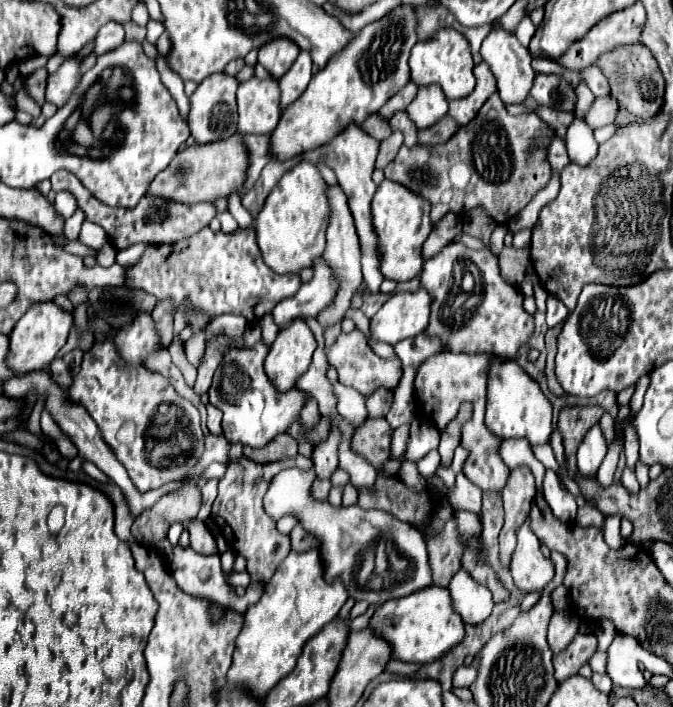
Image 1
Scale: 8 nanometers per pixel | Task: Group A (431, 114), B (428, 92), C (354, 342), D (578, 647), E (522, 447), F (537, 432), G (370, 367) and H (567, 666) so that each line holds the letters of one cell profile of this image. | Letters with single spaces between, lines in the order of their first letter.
A B
C G
D H
E
F

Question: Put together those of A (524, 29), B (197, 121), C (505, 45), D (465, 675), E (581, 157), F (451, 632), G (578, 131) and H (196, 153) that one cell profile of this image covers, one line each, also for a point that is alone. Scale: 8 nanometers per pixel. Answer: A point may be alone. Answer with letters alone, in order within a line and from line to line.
A
B
C
D
E G
F
H

